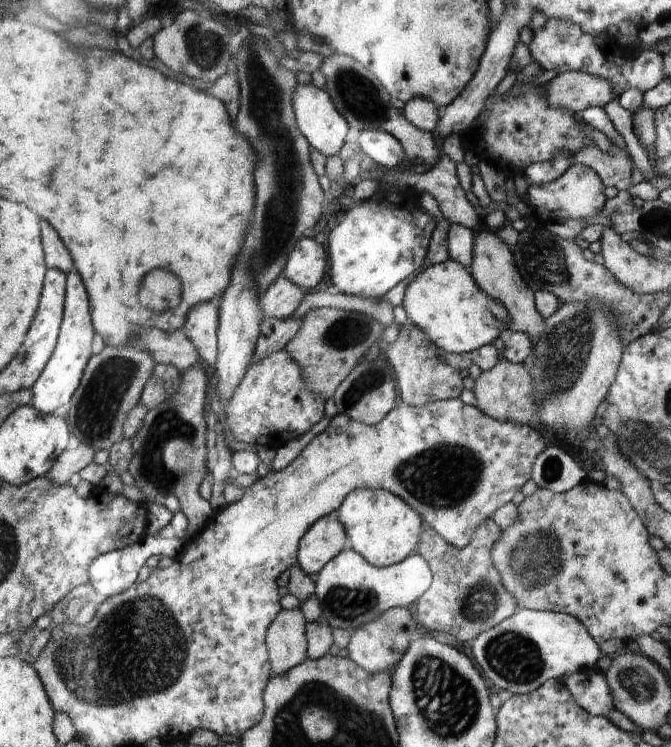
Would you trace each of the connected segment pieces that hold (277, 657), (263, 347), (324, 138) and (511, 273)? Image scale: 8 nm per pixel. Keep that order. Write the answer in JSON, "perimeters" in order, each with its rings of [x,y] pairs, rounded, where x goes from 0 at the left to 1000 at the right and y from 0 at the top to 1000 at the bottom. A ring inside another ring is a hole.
{"perimeters":[[[[447,814],[420,815],[398,841],[404,905],[428,901],[458,880],[456,831]]],[[[393,423],[387,438],[387,450],[383,452],[377,485],[383,486],[407,471],[419,470],[446,440],[450,427],[413,427]]],[[[444,111],[437,126],[437,149],[444,174],[453,181],[465,199],[480,202],[489,210],[504,207],[516,190],[516,179],[522,174],[519,162],[501,147],[493,129],[463,111]]],[[[720,308],[709,311],[705,349],[699,361],[715,388],[753,410],[757,419],[757,440],[765,446],[784,446],[797,462],[811,444],[811,427],[799,412],[794,390],[773,368],[762,333],[739,316],[739,312]]]]}

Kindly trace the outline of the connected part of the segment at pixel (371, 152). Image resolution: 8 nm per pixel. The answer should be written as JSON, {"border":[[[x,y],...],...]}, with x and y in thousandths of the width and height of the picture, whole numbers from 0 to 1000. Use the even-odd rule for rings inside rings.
{"border":[[[566,174],[539,175],[534,182],[534,195],[562,220],[584,225],[604,212],[599,194],[583,179]]]}

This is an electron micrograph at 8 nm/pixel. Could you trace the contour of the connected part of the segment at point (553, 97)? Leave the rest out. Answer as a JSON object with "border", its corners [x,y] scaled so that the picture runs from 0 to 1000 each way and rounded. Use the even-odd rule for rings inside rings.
{"border":[[[867,95],[832,98],[812,115],[815,138],[827,146],[846,146],[864,153],[876,143],[903,142],[921,131],[912,114]]]}

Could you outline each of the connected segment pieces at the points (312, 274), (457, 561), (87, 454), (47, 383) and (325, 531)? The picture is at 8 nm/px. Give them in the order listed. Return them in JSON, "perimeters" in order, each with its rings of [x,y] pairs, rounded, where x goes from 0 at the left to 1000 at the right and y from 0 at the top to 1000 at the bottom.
{"perimeters":[[[[450,317],[432,336],[420,367],[455,391],[468,388],[486,367],[486,337],[465,317]]],[[[727,695],[708,710],[702,724],[690,735],[684,735],[668,728],[644,705],[633,705],[624,718],[618,739],[639,755],[645,778],[641,787],[613,813],[624,837],[633,838],[638,845],[668,846],[683,859],[700,859],[721,843],[745,835],[766,822],[770,803],[763,801],[763,795],[757,795],[732,746],[748,711],[733,695]]],[[[113,593],[109,600],[94,605],[83,617],[83,621],[77,624],[76,633],[69,637],[83,648],[101,649],[104,637],[125,629],[139,617],[142,606],[143,602],[137,598]]],[[[110,361],[100,367],[94,427],[89,436],[80,471],[63,495],[63,501],[46,517],[49,542],[66,554],[79,554],[83,546],[106,538],[106,533],[112,530],[122,511],[131,479],[137,477],[137,452],[143,443],[136,430],[136,407],[131,404],[131,394],[122,380],[122,372]]],[[[502,685],[489,688],[471,697],[458,714],[447,722],[446,735],[443,739],[443,755],[449,762],[462,771],[471,771],[481,758],[493,751],[510,735],[519,730],[517,712],[513,703],[505,697]]]]}

